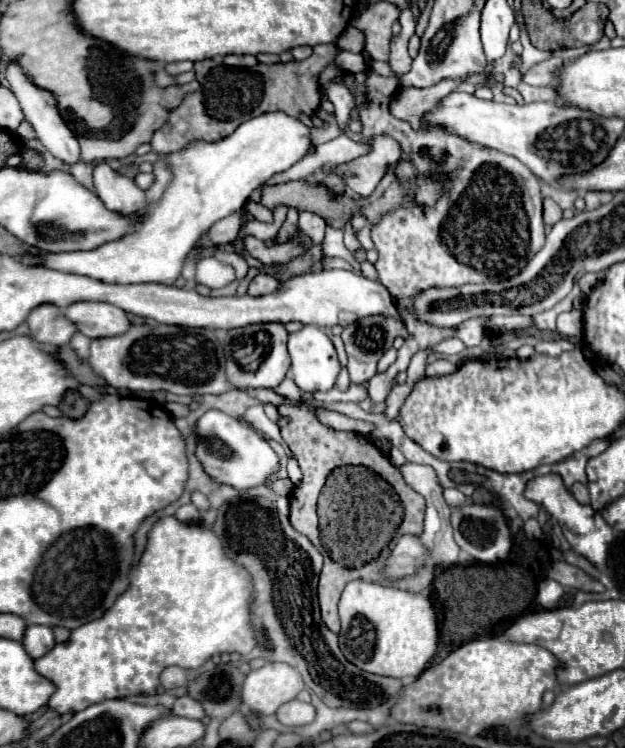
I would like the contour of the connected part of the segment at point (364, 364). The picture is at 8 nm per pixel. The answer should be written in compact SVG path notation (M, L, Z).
M369 315L365 319L359 319L357 323L351 323L343 329L341 339L345 343L345 351L349 357L347 369L349 369L349 377L351 383L367 383L375 373L377 373L377 363L383 357L383 351L387 347L393 347L395 337L399 337L403 333L403 325L399 319L389 319L385 315Z

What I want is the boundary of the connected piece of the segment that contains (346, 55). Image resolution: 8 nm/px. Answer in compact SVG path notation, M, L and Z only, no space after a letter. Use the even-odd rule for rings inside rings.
M351 51L337 53L333 65L337 65L339 69L345 69L345 71L351 71L351 73L359 73L365 67L363 57L359 53L351 53Z

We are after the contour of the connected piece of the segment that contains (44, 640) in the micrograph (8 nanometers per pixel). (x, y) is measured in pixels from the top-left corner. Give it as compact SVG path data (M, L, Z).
M29 625L25 629L25 635L23 635L23 641L21 643L23 643L25 651L33 659L39 659L41 655L45 655L47 651L53 649L55 637L53 637L51 627L45 627L45 625Z

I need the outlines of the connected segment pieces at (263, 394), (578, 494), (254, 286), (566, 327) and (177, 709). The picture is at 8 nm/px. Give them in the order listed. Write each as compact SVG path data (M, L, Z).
M261 389L261 391L247 391L251 397L257 397L261 403L273 403L273 405L281 405L281 403L287 403L285 397L273 393L271 389Z
M573 483L571 493L573 493L573 497L575 497L581 505L589 505L589 489L587 489L583 483Z
M259 273L253 281L251 281L251 285L249 285L249 295L267 295L267 293L273 293L275 289L279 287L279 279L275 279L273 275L269 275L269 273Z
M571 309L557 317L557 331L565 337L579 339L583 335L583 313L579 309Z
M183 695L183 697L175 699L175 703L171 707L171 713L177 715L177 717L187 717L187 719L203 719L205 717L203 707L195 699L191 699L189 695Z

